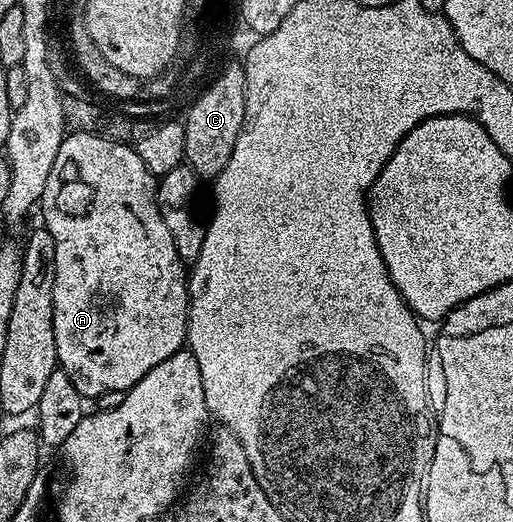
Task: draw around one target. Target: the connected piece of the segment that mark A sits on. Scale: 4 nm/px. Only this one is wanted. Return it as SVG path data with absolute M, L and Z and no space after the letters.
M84 132L64 135L61 150L57 150L57 162L53 162L53 170L49 170L49 182L45 182L41 201L41 224L49 230L49 234L53 234L53 246L57 246L53 274L53 342L57 342L58 367L85 398L98 398L101 394L110 392L126 393L128 388L133 387L141 378L145 378L145 374L149 374L153 366L165 362L165 358L177 354L186 345L189 272L177 254L177 246L173 246L173 234L169 234L169 226L165 226L161 218L161 210L155 197L156 187L156 177L151 175L145 162L141 162L132 145L118 144Z

